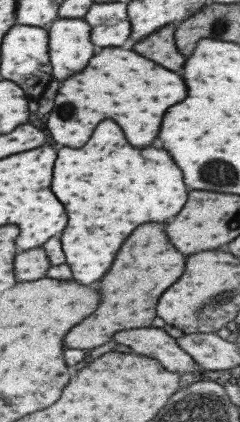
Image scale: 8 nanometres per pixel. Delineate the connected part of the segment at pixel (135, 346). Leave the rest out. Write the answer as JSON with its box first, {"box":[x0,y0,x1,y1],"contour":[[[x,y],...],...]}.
{"box":[115,329,199,374],"contour":[[[129,329],[115,333],[115,341],[125,347],[131,347],[139,355],[147,353],[149,357],[161,361],[161,365],[171,369],[173,373],[183,374],[194,371],[198,374],[199,364],[163,329]]]}

